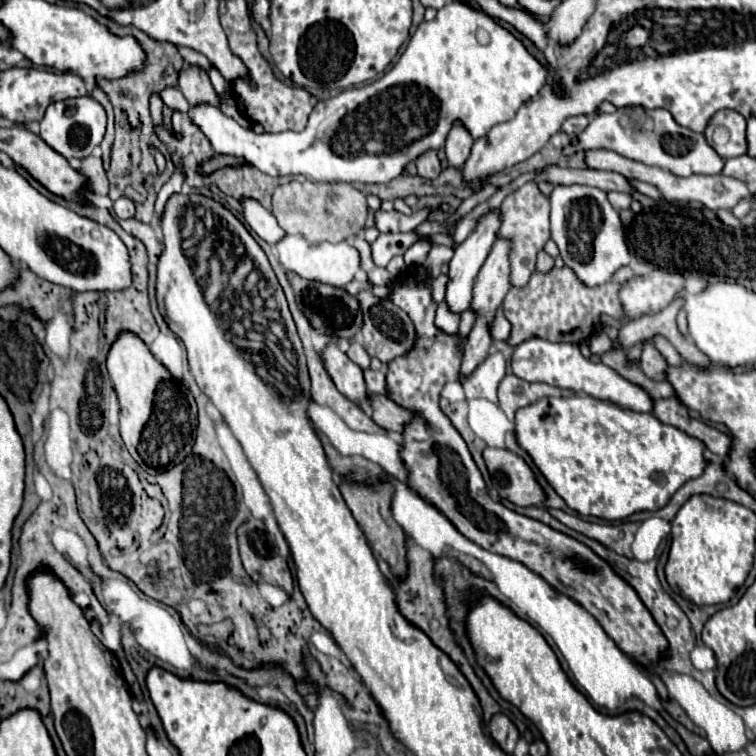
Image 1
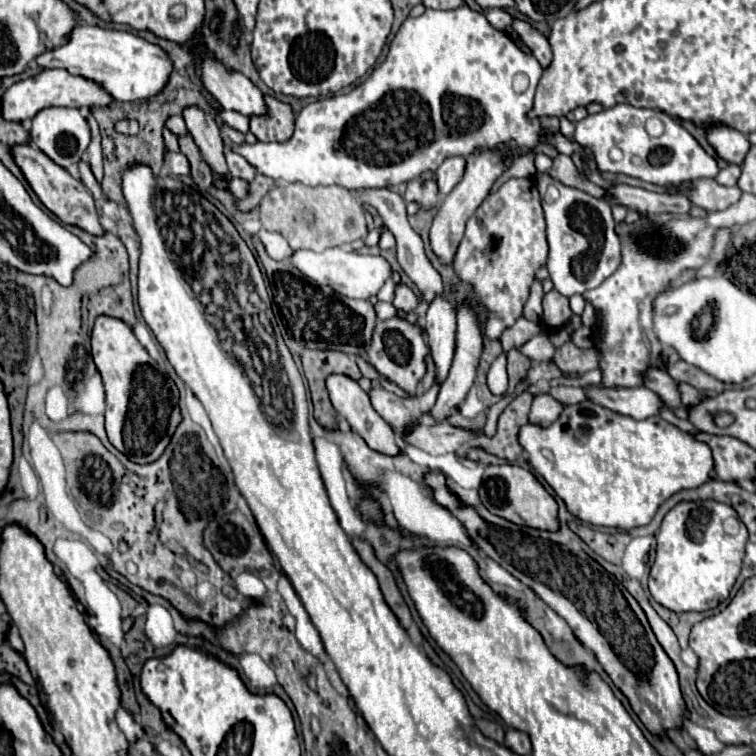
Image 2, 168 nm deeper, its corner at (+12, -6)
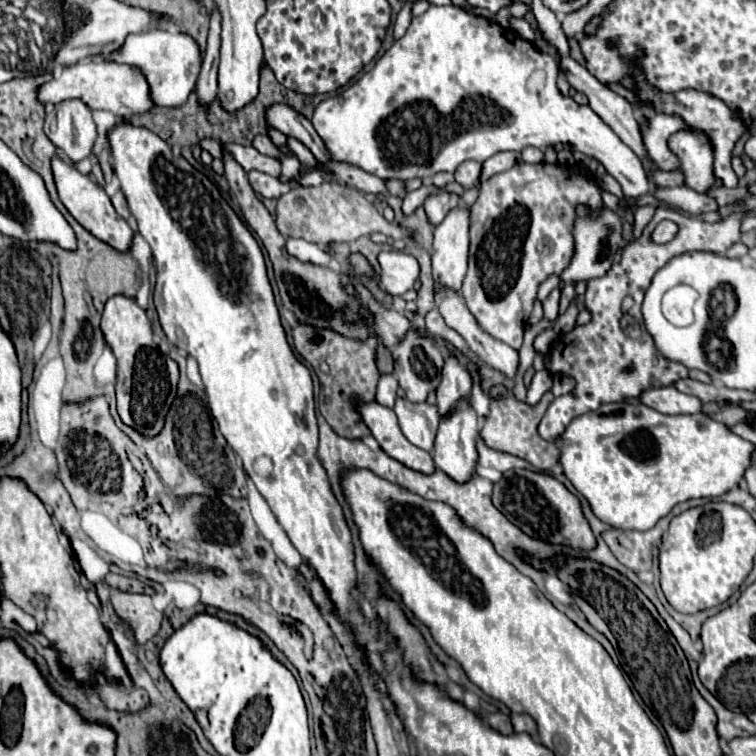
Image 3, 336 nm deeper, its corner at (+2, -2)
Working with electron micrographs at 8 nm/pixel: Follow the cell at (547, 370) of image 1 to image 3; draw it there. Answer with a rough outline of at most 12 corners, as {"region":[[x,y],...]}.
{"region":[[674,386],[648,390],[640,398],[662,414],[696,414],[702,402]]}

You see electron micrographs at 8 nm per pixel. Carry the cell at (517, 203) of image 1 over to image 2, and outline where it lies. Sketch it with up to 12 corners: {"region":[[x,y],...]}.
{"region":[[534,178],[490,192],[466,222],[458,276],[486,336],[522,316],[546,264]]}

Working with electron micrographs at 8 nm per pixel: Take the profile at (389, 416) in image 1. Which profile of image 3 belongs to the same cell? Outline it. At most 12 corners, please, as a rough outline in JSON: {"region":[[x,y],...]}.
{"region":[[514,396],[490,402],[480,436],[500,452],[548,472],[560,460],[556,444],[538,434],[552,402],[536,406]]}

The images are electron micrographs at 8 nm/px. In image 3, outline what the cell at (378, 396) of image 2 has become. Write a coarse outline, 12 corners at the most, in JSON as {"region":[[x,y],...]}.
{"region":[[398,398],[394,412],[414,446],[434,448],[436,406]]}

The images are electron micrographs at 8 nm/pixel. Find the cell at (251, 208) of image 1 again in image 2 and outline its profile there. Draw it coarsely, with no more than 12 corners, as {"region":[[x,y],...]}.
{"region":[[260,230],[256,238],[266,254],[284,260],[292,254],[280,234]]}

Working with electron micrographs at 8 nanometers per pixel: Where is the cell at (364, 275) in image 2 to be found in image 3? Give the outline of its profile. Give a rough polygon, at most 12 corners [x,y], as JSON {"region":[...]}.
{"region":[[380,252],[380,288],[392,296],[412,290],[420,276],[414,256]]}

